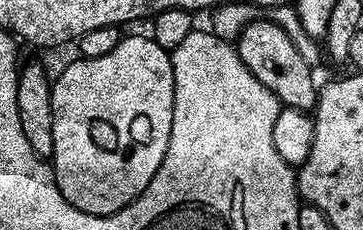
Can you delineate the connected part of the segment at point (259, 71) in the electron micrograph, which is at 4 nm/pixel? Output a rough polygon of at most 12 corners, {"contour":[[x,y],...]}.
{"contour":[[255,18],[238,56],[282,107],[313,112],[320,87],[288,32]]}

